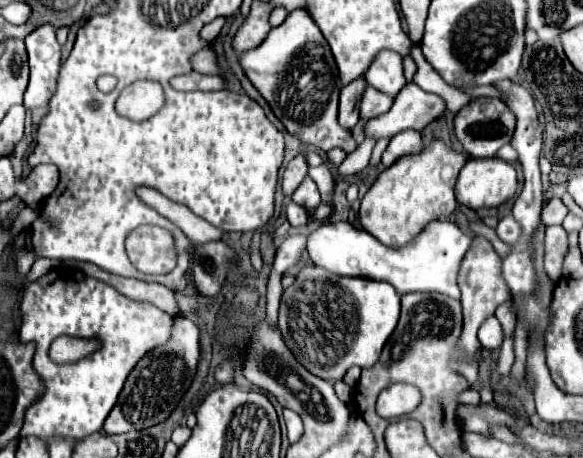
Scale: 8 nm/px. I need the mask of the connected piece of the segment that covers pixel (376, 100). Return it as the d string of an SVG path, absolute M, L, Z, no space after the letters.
M369 85L365 87L363 95L361 95L361 101L359 101L359 113L361 113L361 119L369 121L373 117L379 117L383 113L387 113L393 105L393 99L391 97L383 97L383 93L377 93L377 89L371 89Z

